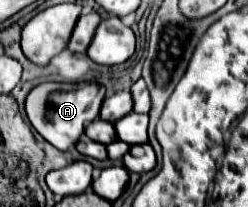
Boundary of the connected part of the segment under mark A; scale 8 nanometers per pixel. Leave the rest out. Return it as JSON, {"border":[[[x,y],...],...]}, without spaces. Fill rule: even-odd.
{"border":[[[43,82],[35,86],[27,100],[25,112],[33,128],[57,150],[67,150],[77,144],[85,126],[99,116],[99,108],[105,98],[105,86],[97,82],[81,82],[81,84],[59,84],[59,82]]]}

